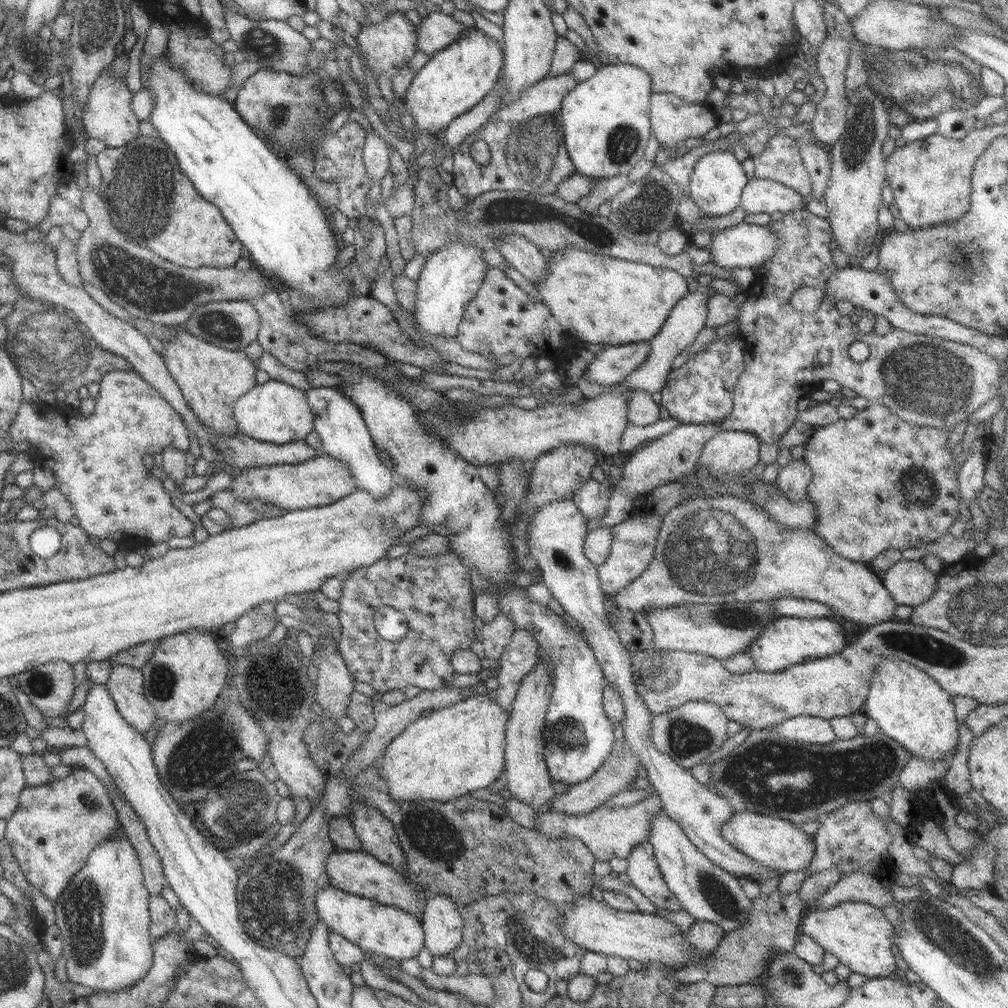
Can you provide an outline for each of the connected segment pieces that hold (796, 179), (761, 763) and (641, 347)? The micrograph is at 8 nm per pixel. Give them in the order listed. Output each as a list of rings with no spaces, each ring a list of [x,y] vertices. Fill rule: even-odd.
[[[779,132],[773,136],[753,161],[756,178],[779,182],[797,190],[802,196],[813,191],[812,179],[803,165],[799,144],[790,135]]]
[[[748,727],[748,738],[724,759],[711,766],[708,788],[727,798],[734,811],[750,811],[783,818],[798,826],[822,819],[830,811],[852,801],[871,801],[896,786],[902,769],[912,754],[898,742],[880,733],[877,736],[859,735],[852,739],[837,739],[830,744],[804,744],[780,738],[776,732]]]
[[[650,341],[606,345],[584,373],[592,382],[612,387],[624,382],[646,360],[650,351]]]

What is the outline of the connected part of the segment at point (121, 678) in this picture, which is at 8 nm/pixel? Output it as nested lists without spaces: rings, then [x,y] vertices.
[[[112,665],[106,686],[116,701],[118,712],[132,729],[143,734],[154,727],[158,716],[146,698],[140,668]]]

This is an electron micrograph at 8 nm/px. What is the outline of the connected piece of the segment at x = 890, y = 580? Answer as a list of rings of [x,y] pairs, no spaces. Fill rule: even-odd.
[[[902,558],[886,571],[883,584],[896,604],[915,607],[934,596],[938,577],[923,561]]]

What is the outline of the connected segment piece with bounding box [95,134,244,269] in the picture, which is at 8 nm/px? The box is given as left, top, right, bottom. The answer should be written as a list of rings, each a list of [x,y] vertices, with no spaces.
[[[140,134],[136,140],[120,146],[118,148],[106,147],[96,155],[96,162],[102,173],[101,187],[98,188],[101,199],[107,204],[108,215],[112,220],[112,224],[123,234],[126,235],[128,240],[137,244],[137,246],[152,250],[155,254],[158,254],[160,258],[164,258],[166,261],[173,262],[178,266],[185,266],[188,268],[228,268],[234,267],[236,262],[240,260],[242,256],[242,250],[244,250],[244,244],[238,240],[234,229],[226,222],[221,210],[211,202],[208,202],[195,188],[192,181],[182,172],[180,166],[178,166],[177,156],[170,150],[170,147],[161,139],[144,136]]]

